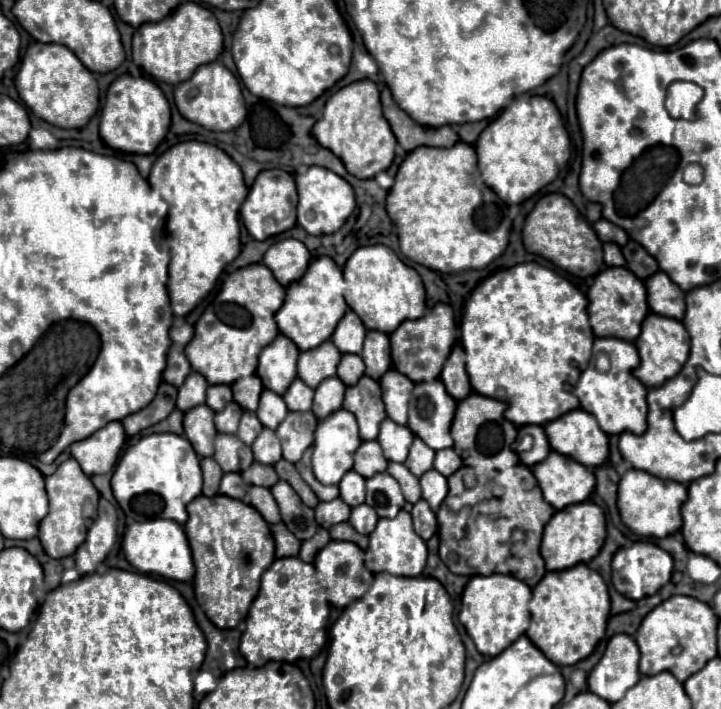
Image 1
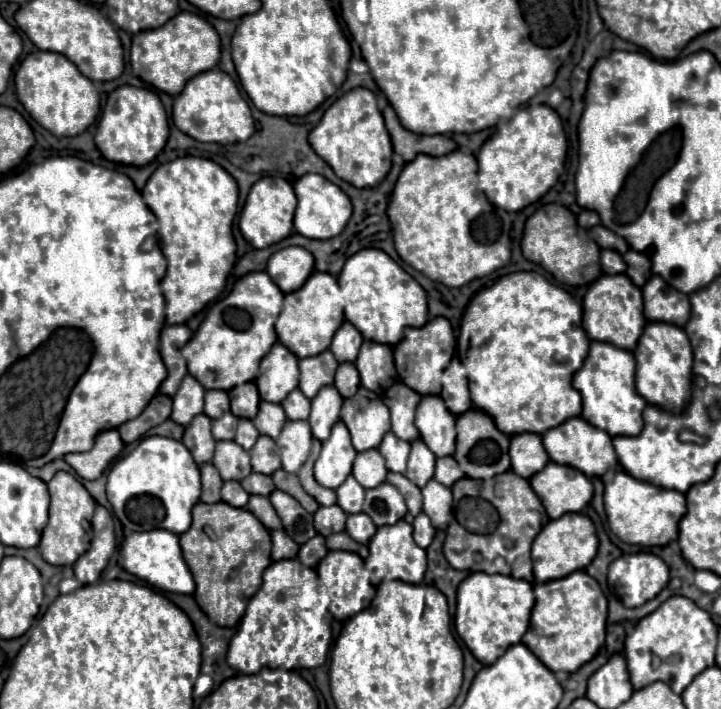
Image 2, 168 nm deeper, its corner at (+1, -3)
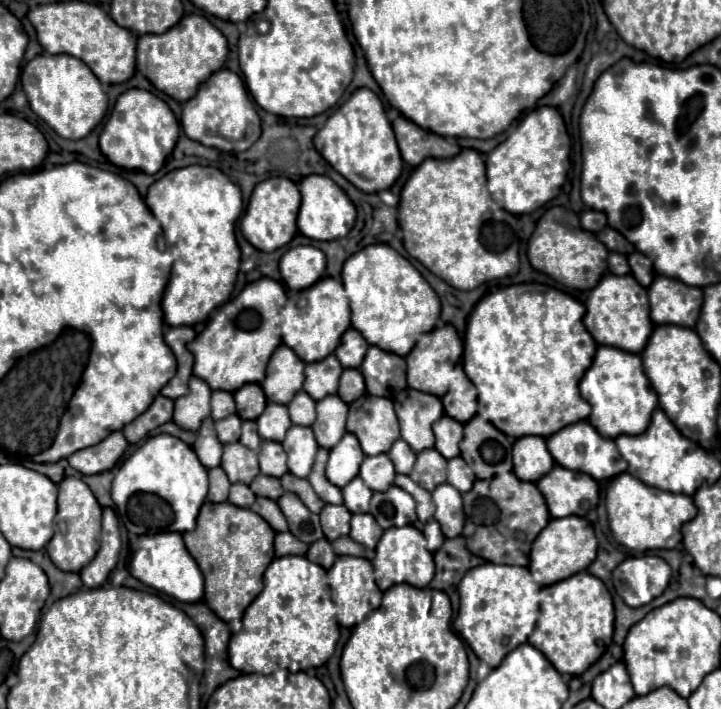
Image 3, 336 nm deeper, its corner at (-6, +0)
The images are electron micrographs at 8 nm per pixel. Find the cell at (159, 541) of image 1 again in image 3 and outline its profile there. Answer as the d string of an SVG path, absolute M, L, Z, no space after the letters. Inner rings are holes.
M156 533L156 537L138 537L132 547L130 575L142 581L146 587L156 589L168 597L174 597L182 603L196 603L204 597L204 577L200 577L200 569L188 549L184 549L184 541L180 533Z

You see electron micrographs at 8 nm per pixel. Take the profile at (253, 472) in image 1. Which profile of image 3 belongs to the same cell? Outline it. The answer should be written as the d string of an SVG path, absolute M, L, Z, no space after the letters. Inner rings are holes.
M258 475L256 481L252 481L250 489L254 491L254 495L258 497L268 497L272 501L278 501L284 493L280 481L276 477L264 477L264 475Z

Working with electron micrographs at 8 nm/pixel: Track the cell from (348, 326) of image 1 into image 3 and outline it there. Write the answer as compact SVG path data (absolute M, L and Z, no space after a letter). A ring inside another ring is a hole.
M348 329L342 337L342 343L334 351L334 355L344 365L344 369L358 369L364 361L366 351L368 351L366 339L356 329Z

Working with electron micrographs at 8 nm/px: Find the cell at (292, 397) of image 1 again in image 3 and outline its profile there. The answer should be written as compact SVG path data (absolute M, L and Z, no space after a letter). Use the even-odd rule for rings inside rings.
M304 391L296 393L296 397L286 407L288 407L290 419L294 425L308 427L316 419L316 409L314 409L316 401L312 397L308 397L308 393L304 393Z

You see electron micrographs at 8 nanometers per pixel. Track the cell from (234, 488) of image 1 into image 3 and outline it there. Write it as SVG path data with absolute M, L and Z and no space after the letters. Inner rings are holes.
M234 483L234 485L230 487L230 497L228 497L228 501L230 501L232 505L236 505L236 507L250 507L252 501L256 501L256 495L250 491L248 485L244 485L244 483Z

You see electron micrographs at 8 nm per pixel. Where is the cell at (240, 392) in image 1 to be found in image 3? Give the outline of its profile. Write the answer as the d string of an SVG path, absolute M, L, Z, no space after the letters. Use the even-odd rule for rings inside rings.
M256 383L244 385L242 389L238 389L234 393L234 399L236 399L236 409L238 409L240 419L256 419L266 407L264 391Z

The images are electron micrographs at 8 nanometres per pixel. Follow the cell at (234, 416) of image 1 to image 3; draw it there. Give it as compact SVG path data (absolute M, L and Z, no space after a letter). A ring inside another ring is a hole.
M236 415L214 421L214 429L216 429L216 435L220 437L220 443L236 443L240 439L240 427L242 427L242 421Z

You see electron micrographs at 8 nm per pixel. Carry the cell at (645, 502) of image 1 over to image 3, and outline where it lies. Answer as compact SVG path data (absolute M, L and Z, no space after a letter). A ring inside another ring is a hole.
M620 473L610 481L606 491L606 511L614 541L638 553L644 553L646 549L674 549L682 541L680 527L696 517L692 497L648 487L630 473Z

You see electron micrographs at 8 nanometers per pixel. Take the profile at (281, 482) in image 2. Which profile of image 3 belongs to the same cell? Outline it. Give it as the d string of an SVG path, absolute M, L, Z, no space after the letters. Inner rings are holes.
M286 473L284 477L280 477L280 483L282 483L284 491L290 491L290 493L298 495L300 501L302 501L312 513L320 513L320 509L324 507L324 503L316 497L312 485L310 485L306 479L300 479L300 477L294 477L292 473Z

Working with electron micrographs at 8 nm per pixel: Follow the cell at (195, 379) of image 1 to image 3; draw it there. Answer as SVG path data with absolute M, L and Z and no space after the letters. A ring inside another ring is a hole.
M192 377L190 391L174 401L174 423L186 431L198 431L202 421L210 417L210 387L206 381Z

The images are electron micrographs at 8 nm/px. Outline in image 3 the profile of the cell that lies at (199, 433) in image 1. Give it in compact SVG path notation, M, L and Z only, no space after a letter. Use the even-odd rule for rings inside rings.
M212 419L204 421L204 425L200 427L198 437L196 437L196 443L194 443L194 451L196 451L196 455L200 457L200 463L206 469L212 469L212 467L218 467L220 465L222 445L220 445L220 441L216 437L214 421Z

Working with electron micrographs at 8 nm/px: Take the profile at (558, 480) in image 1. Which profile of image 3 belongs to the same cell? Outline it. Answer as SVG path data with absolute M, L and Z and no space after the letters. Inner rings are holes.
M554 465L554 469L544 475L536 487L544 495L552 517L586 517L588 511L598 505L596 481L592 481L586 473L576 473L560 465Z

